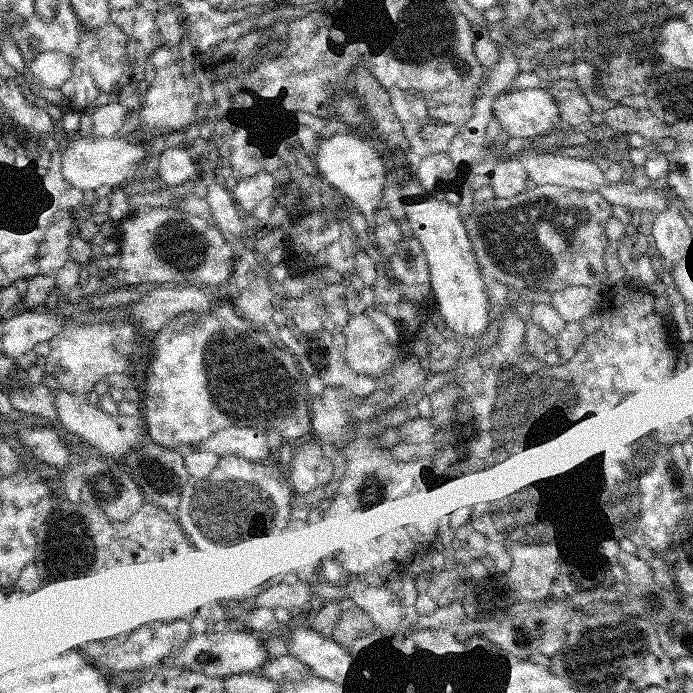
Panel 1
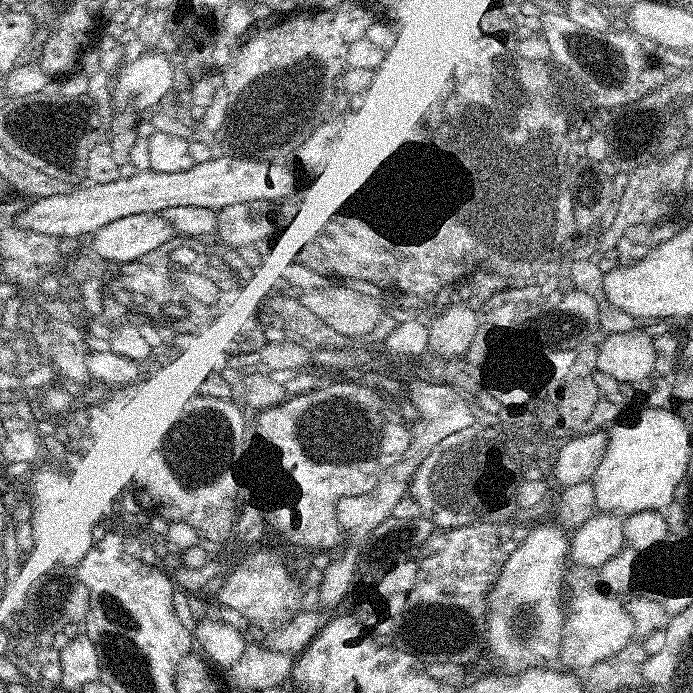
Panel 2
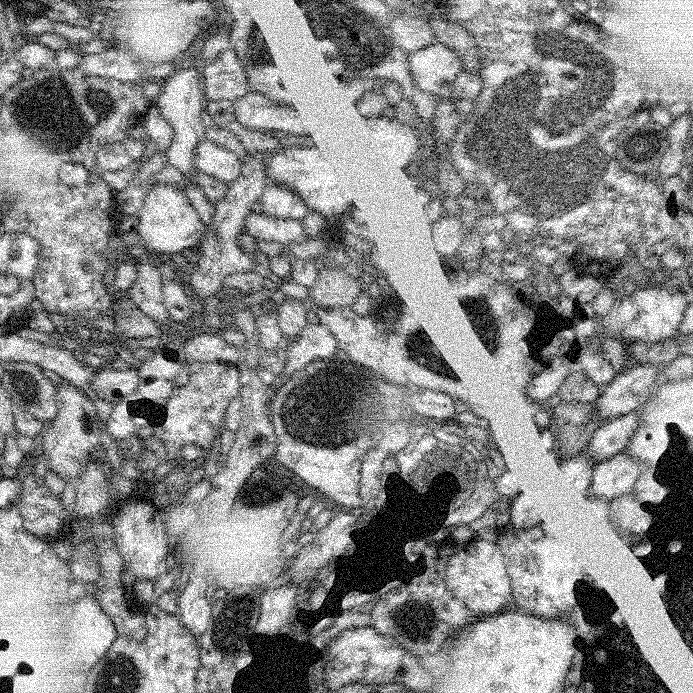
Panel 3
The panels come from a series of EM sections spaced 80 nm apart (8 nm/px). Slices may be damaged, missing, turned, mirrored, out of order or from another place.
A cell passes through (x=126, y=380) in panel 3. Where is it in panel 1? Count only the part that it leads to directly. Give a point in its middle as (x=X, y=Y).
(x=175, y=167)

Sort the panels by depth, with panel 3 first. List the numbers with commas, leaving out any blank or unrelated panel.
3, 1, 2

